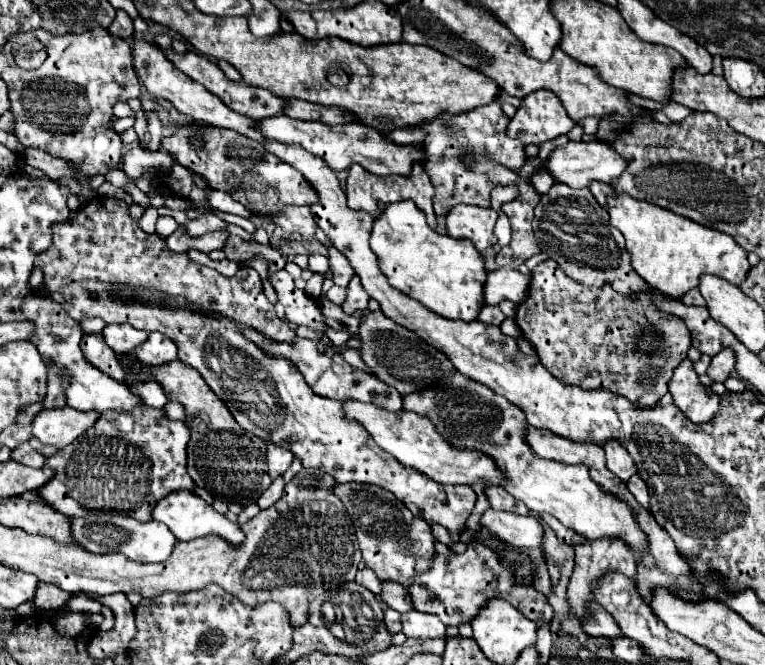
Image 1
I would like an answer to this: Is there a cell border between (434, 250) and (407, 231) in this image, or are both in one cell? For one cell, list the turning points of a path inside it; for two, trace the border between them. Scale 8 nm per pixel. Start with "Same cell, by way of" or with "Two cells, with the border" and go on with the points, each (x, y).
Same cell, by way of (424, 251)

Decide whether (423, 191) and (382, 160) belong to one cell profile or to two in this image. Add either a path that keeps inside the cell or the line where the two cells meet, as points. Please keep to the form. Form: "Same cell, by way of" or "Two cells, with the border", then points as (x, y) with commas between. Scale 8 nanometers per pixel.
Two cells, with the border (347, 170), (351, 165), (359, 164), (375, 175), (409, 176), (414, 162), (423, 164)

